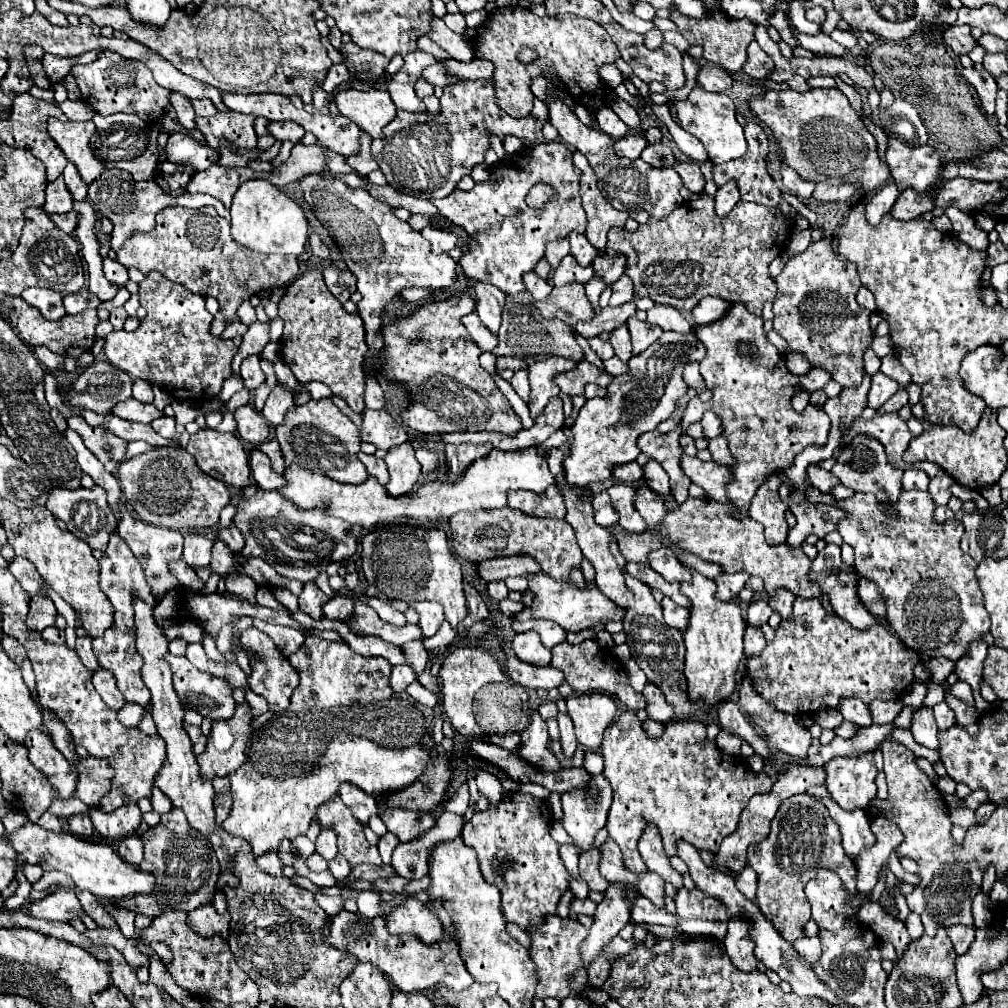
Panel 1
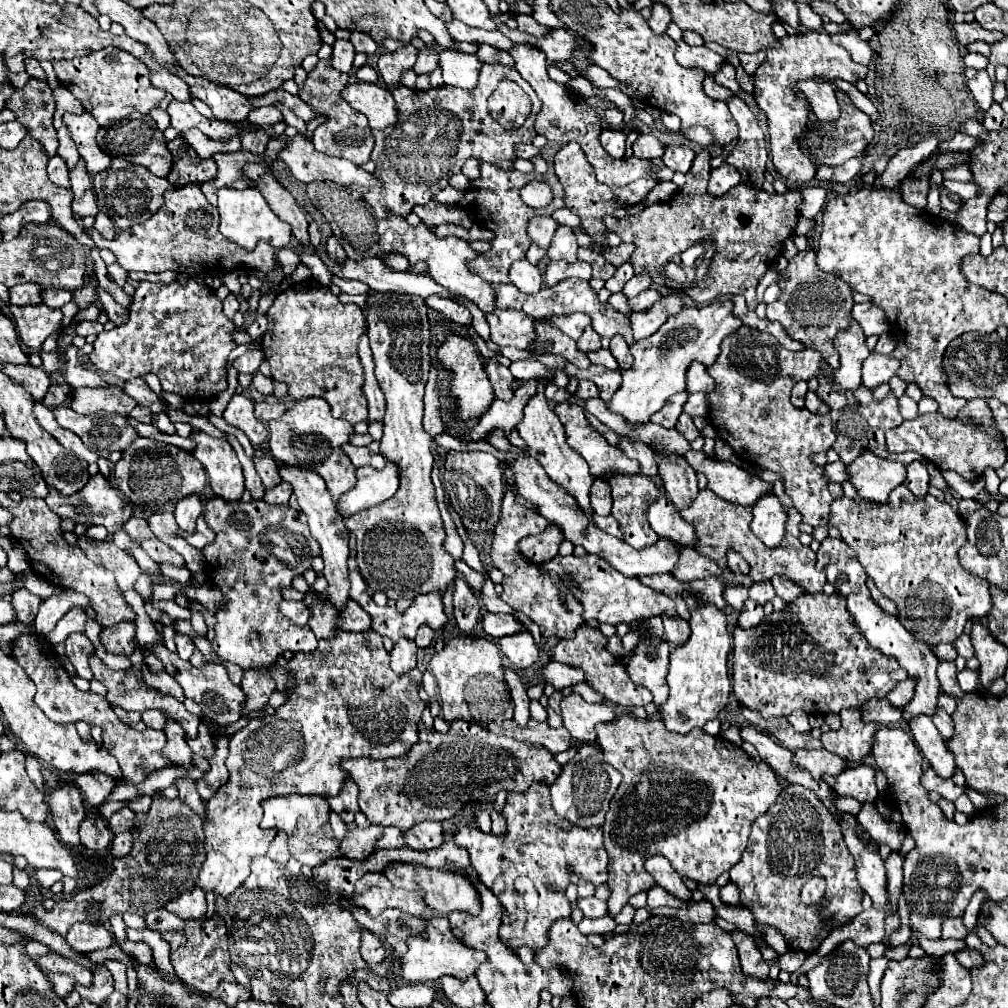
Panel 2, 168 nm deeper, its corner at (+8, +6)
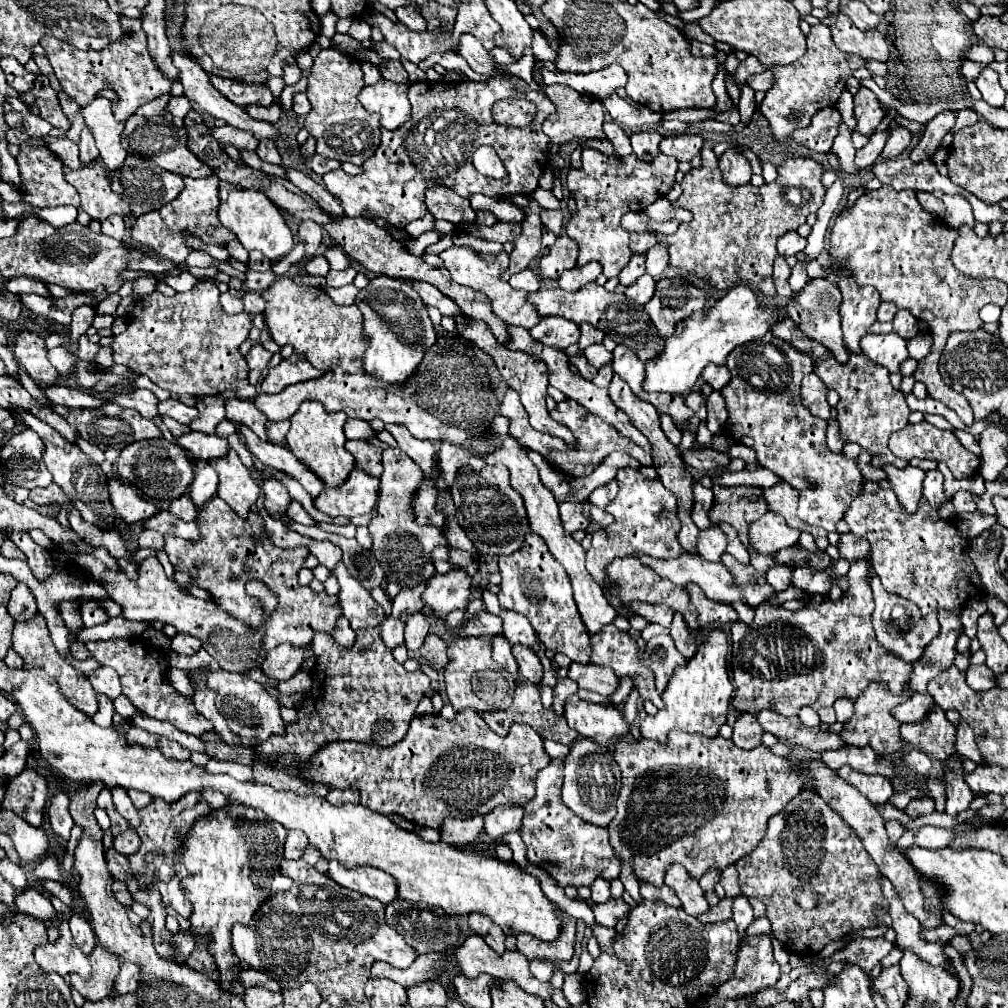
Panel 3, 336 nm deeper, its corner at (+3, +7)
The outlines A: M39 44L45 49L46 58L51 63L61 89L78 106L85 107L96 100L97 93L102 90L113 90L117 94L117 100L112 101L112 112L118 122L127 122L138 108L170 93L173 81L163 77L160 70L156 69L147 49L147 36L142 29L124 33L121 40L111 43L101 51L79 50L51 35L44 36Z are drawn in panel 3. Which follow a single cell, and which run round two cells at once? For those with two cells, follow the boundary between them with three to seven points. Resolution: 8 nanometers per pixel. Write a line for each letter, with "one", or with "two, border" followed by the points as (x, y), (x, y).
A: one

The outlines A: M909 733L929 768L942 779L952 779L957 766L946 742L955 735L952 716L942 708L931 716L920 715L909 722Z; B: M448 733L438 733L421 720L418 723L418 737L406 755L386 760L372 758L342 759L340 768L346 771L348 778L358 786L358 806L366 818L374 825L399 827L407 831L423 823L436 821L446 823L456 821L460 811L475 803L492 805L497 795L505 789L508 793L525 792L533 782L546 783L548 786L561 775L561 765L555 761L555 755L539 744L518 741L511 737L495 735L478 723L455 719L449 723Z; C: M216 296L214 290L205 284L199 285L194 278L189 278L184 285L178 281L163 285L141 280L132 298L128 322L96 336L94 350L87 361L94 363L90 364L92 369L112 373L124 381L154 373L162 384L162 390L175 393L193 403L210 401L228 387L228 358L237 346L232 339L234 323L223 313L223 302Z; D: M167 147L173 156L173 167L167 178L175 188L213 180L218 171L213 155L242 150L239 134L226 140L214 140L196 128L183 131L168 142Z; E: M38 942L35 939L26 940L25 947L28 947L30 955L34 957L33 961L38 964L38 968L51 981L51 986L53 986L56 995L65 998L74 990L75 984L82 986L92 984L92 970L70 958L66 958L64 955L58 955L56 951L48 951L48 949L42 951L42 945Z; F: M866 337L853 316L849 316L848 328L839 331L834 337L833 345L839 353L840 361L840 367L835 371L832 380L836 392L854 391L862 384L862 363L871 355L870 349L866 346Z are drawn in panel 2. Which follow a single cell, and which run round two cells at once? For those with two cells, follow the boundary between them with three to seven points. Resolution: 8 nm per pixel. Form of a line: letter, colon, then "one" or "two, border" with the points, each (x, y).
A: two, border (931, 716), (933, 725), (946, 740)
B: one
C: one
D: two, border (181, 133), (182, 138), (200, 157), (212, 158)
E: one
F: one

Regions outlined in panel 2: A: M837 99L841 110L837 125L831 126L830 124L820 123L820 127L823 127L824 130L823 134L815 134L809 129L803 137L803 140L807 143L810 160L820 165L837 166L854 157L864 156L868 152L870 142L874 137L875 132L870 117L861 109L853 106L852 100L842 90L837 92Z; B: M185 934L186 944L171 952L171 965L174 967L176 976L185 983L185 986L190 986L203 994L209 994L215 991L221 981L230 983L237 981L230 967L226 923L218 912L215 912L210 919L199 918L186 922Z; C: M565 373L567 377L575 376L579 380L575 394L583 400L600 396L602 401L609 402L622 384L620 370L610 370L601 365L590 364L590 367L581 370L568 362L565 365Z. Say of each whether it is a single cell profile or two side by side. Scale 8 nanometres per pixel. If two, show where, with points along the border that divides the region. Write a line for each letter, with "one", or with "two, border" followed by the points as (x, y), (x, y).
A: one
B: one
C: two, border (579, 380), (589, 379), (592, 381), (597, 386), (599, 395)

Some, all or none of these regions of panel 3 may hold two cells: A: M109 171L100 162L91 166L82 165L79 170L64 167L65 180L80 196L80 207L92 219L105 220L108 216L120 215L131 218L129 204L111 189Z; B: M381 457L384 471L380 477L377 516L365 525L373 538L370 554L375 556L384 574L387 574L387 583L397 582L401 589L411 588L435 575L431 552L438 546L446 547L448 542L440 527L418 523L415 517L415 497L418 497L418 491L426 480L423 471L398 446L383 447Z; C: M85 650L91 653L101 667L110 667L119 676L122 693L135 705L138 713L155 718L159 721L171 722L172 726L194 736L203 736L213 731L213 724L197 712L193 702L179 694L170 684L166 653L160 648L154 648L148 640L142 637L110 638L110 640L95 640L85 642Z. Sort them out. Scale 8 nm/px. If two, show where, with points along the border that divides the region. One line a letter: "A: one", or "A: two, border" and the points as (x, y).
A: one
B: one
C: one

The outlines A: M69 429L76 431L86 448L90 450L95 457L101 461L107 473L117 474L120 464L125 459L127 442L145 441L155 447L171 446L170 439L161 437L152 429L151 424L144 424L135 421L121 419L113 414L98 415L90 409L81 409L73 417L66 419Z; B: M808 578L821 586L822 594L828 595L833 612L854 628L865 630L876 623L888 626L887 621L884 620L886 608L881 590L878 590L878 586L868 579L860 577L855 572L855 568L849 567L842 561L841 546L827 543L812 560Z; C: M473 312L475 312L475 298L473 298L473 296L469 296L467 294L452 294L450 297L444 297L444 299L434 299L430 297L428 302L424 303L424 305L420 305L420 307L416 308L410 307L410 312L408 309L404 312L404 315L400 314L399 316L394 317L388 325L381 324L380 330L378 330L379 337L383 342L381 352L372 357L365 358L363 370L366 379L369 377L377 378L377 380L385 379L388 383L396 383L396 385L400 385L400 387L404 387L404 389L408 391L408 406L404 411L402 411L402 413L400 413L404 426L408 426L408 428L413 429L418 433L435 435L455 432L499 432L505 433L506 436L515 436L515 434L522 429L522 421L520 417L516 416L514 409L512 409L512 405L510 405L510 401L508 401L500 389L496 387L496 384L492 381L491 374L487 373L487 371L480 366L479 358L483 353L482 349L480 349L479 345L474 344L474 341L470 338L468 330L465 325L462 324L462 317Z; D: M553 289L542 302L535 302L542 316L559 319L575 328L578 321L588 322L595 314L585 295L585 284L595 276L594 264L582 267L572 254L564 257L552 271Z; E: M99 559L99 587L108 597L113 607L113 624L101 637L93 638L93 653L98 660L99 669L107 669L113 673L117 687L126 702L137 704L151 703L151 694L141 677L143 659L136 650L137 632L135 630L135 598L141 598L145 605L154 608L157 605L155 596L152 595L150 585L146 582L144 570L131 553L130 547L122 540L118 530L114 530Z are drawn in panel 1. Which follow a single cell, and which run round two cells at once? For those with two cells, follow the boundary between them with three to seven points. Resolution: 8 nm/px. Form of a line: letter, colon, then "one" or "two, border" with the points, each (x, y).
A: two, border (76, 412), (92, 426), (109, 430), (126, 442)
B: two, border (859, 576), (855, 582), (857, 597), (869, 612), (878, 619), (883, 619)
C: one
D: two, border (584, 284), (572, 281), (554, 286)
E: one

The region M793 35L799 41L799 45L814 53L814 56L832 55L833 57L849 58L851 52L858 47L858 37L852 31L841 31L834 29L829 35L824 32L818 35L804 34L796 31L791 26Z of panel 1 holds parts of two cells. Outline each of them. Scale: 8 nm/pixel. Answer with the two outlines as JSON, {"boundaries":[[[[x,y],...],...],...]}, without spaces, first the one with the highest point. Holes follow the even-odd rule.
{"boundaries":[[[[791,26],[791,30],[799,41],[799,45],[814,53],[814,56],[832,55],[833,57],[841,58],[849,58],[851,56],[849,49],[833,41],[833,39],[830,38],[829,35],[825,35],[824,32],[818,33],[818,35],[804,34],[796,31],[794,26]]],[[[834,29],[829,33],[830,38],[836,43],[843,45],[846,49],[849,49],[851,52],[854,51],[853,47],[856,49],[858,47],[858,37],[852,33],[852,31],[841,31],[840,29]]]]}

